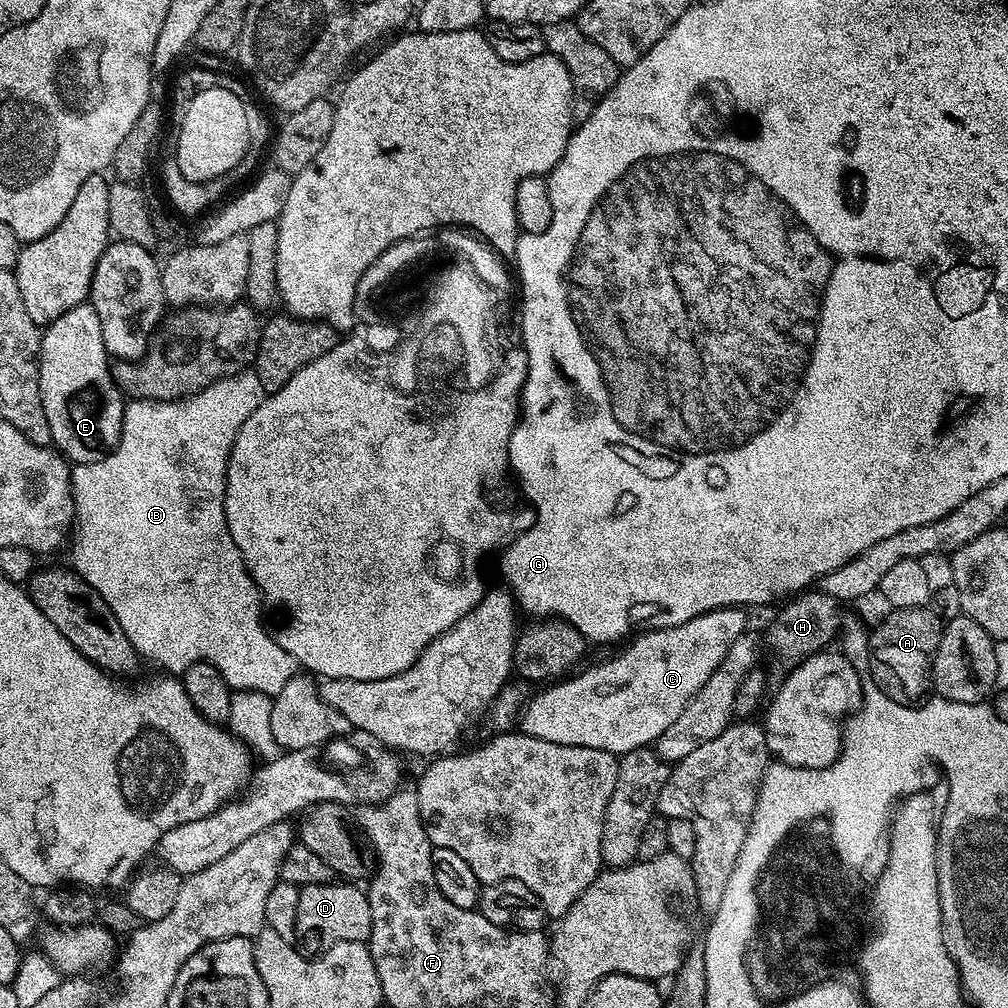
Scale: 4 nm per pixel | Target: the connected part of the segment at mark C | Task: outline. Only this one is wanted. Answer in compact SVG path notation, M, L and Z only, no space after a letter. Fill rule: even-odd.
M743 607L716 608L713 612L690 618L690 622L682 622L682 626L641 631L633 644L623 645L624 652L585 672L577 671L559 682L549 683L545 692L538 693L533 700L531 697L518 717L519 731L526 736L542 738L542 742L558 742L558 746L586 746L617 754L655 745L662 732L718 670L734 640L749 627L744 612Z

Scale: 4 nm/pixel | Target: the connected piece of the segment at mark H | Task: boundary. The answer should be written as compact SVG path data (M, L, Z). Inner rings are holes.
M805 590L793 595L783 605L784 609L768 624L768 644L776 655L776 664L783 670L791 670L808 656L827 649L832 639L842 632L840 620L841 601L819 590ZM813 591L813 592L812 592ZM789 603L789 604L788 604ZM788 604L788 605L787 605Z

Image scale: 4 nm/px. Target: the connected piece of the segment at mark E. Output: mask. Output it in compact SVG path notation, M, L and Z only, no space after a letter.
M90 302L66 310L40 337L40 397L50 422L52 444L69 461L89 464L115 448L122 434L126 397L116 385L102 342L102 322Z

